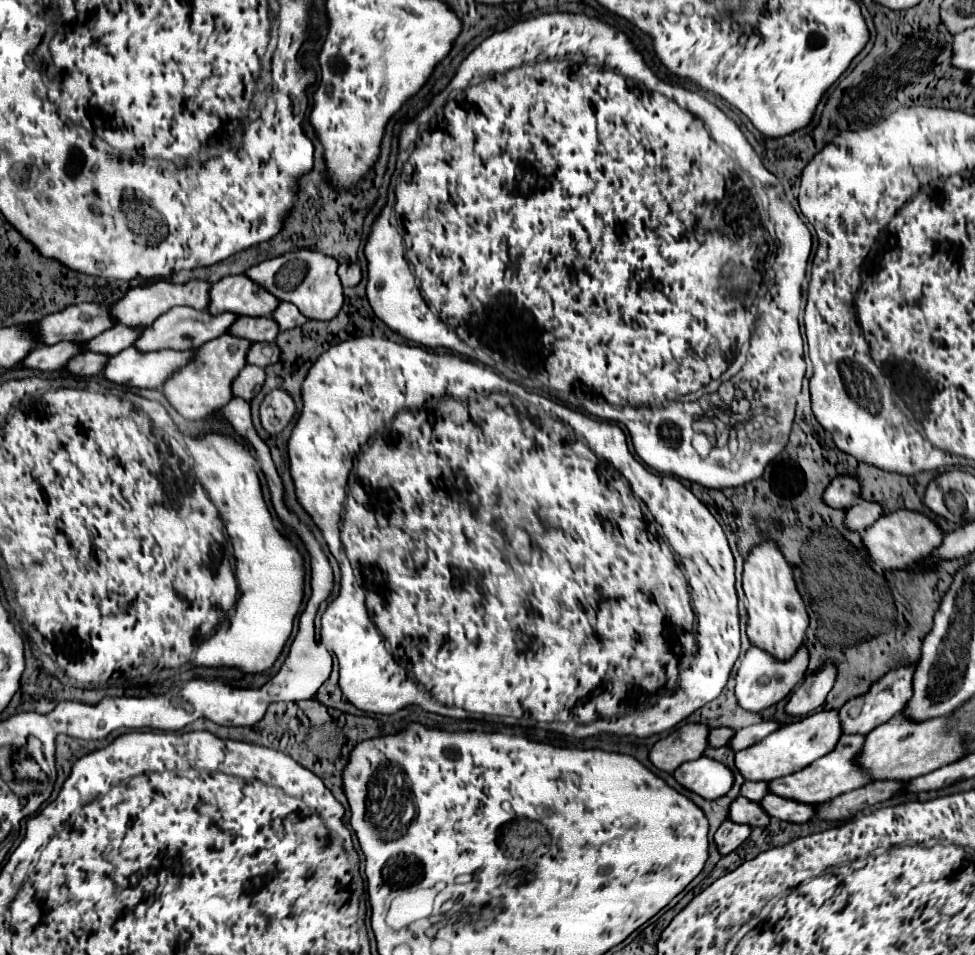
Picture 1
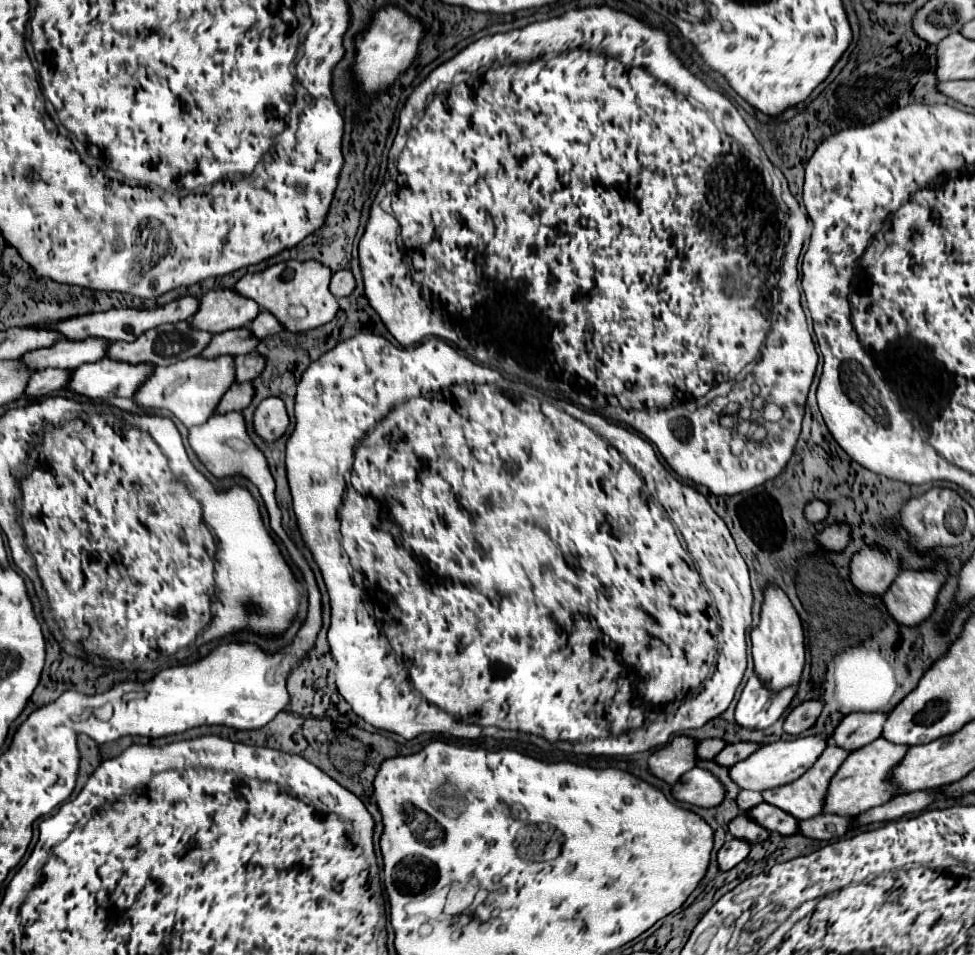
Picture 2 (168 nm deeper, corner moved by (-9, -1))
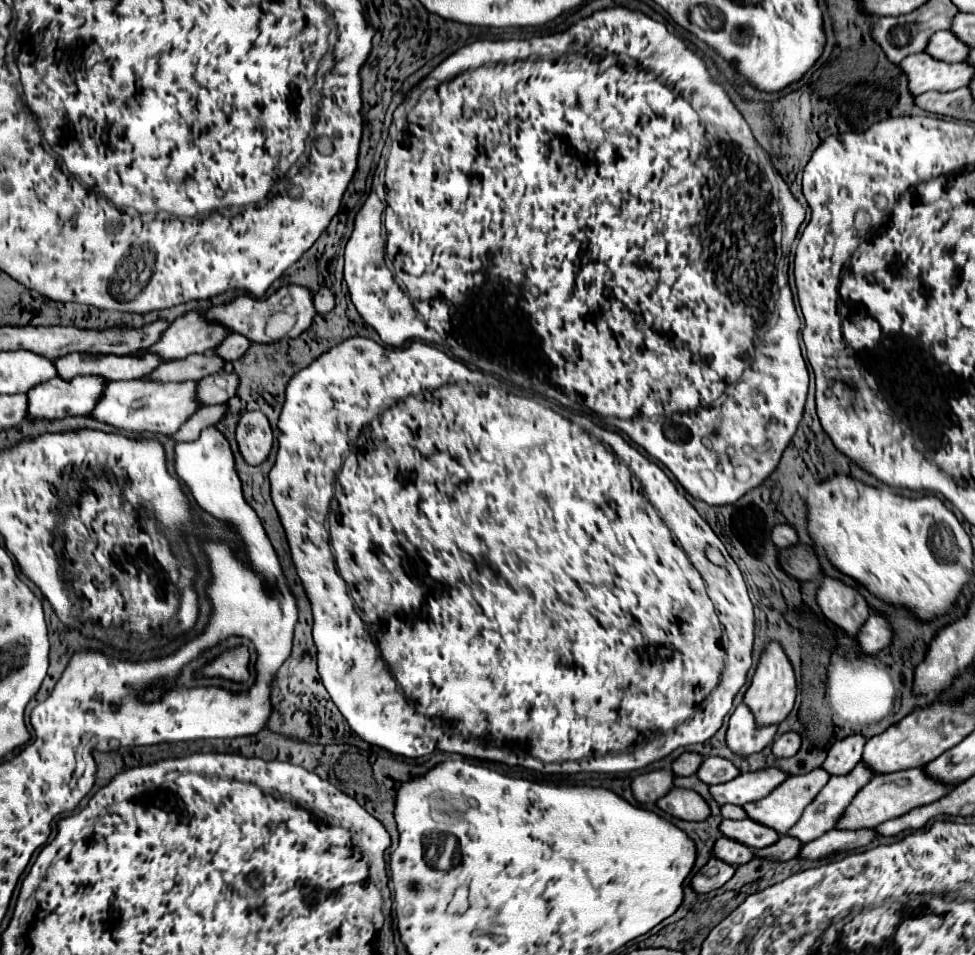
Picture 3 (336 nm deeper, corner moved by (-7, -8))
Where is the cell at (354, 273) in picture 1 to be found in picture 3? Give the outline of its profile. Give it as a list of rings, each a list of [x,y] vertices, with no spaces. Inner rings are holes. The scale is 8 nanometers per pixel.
[[[321,288],[315,296],[313,296],[313,304],[315,304],[315,310],[317,314],[323,314],[323,312],[329,312],[333,306],[335,306],[335,300],[333,300],[333,292],[329,288]]]

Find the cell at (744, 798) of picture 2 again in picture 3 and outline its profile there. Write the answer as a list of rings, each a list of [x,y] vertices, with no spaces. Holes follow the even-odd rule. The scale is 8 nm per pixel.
[[[735,804],[721,806],[721,816],[723,818],[729,818],[729,820],[743,820],[743,818],[747,818],[747,814],[743,812],[743,808],[741,806],[735,806]]]

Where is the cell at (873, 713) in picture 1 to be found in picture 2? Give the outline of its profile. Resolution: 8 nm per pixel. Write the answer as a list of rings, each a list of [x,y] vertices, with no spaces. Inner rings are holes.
[[[851,713],[837,725],[833,739],[839,747],[855,751],[881,737],[885,717],[887,713]]]

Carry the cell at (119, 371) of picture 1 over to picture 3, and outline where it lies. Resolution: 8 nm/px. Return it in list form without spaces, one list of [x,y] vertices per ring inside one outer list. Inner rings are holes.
[[[77,376],[69,382],[65,380],[47,380],[43,384],[37,384],[35,388],[31,388],[31,392],[27,392],[27,420],[61,420],[65,416],[83,416],[83,414],[89,414],[101,392],[103,392],[103,386],[105,386],[105,380],[99,378],[99,376]]]

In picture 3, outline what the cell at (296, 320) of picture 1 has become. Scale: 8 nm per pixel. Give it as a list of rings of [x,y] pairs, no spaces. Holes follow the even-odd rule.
[[[227,334],[223,344],[219,344],[219,348],[213,350],[213,352],[215,352],[215,356],[219,356],[225,362],[235,362],[239,356],[243,356],[243,352],[249,346],[251,346],[251,342],[245,336],[241,336],[241,334]]]

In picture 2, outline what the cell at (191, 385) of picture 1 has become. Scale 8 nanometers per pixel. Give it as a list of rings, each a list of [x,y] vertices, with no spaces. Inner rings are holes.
[[[189,357],[189,361],[177,361],[177,365],[155,367],[155,373],[135,393],[135,401],[143,407],[171,411],[185,427],[203,425],[215,413],[225,391],[235,383],[233,361],[235,357]]]

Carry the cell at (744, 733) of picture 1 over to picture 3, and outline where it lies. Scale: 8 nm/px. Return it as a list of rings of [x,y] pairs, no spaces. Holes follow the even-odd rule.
[[[711,756],[711,758],[705,758],[703,764],[699,766],[697,770],[697,778],[701,782],[705,782],[707,786],[711,784],[721,784],[721,782],[729,782],[733,780],[735,776],[739,776],[739,770],[725,758],[717,758],[717,756]]]

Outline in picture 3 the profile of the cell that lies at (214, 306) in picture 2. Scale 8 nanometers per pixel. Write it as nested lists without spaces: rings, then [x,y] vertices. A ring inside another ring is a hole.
[[[187,312],[177,318],[151,348],[139,350],[133,356],[145,356],[149,352],[157,354],[163,362],[181,360],[189,354],[205,354],[217,348],[227,334],[229,330],[221,324],[209,324],[203,312]]]

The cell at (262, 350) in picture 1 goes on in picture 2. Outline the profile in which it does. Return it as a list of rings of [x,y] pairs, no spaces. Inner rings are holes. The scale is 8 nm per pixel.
[[[247,353],[237,357],[235,365],[237,365],[237,381],[253,381],[265,369],[267,359],[261,353]]]

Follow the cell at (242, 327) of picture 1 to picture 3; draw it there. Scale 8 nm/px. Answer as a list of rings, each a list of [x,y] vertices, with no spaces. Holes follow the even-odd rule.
[[[213,352],[191,354],[183,360],[173,360],[173,362],[161,364],[161,368],[155,368],[155,372],[151,372],[151,376],[145,376],[143,380],[155,380],[155,382],[201,380],[203,376],[223,370],[223,364],[225,362],[219,360]]]

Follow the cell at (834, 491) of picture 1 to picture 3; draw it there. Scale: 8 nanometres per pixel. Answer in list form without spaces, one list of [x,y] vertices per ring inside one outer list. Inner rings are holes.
[[[787,524],[775,526],[775,528],[771,530],[771,542],[773,542],[779,550],[789,548],[789,546],[797,544],[797,532],[795,532],[791,526],[787,526]]]

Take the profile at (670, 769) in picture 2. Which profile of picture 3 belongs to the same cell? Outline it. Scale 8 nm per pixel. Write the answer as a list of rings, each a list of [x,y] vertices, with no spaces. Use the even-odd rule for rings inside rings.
[[[653,770],[649,774],[647,772],[639,774],[631,782],[631,790],[639,804],[651,804],[671,790],[671,780],[673,780],[671,770]]]

